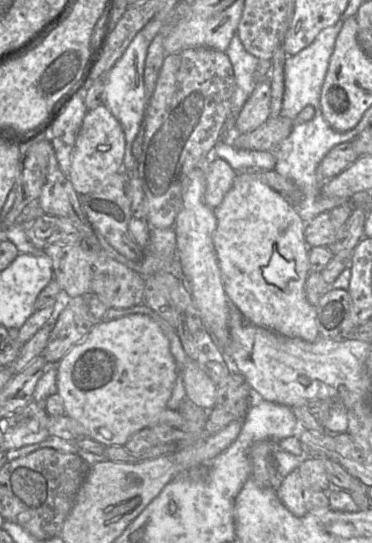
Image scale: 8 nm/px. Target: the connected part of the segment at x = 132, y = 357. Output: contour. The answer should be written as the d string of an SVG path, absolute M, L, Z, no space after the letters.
M142 313L96 324L56 366L57 393L63 399L65 415L83 426L84 437L94 439L106 447L124 446L136 432L149 428L167 408L177 379L177 364L170 351L169 339L156 321Z

